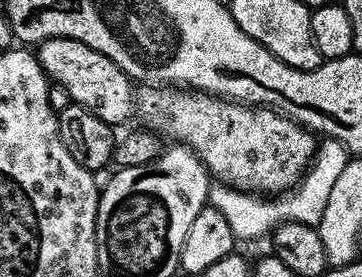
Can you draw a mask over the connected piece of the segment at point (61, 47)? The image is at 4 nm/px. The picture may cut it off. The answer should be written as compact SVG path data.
M53 38L37 43L36 57L51 83L68 88L71 102L86 106L88 112L111 124L126 122L134 110L135 83L108 56L71 38Z

